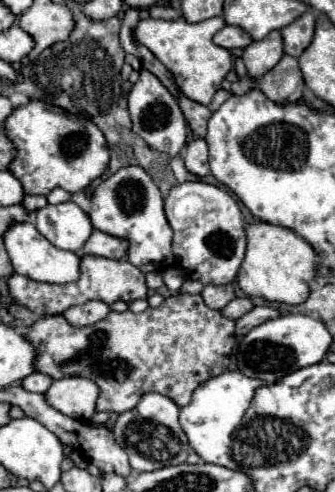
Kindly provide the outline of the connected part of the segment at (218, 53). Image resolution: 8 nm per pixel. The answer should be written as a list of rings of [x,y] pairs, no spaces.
[[[221,16],[217,18],[209,18],[197,24],[189,24],[183,18],[179,20],[155,20],[155,18],[147,18],[141,20],[137,30],[135,30],[135,38],[153,52],[153,56],[165,64],[165,68],[173,74],[179,90],[199,102],[199,104],[209,104],[213,94],[221,88],[223,78],[227,76],[227,72],[233,68],[233,60],[229,50],[213,44],[213,34],[219,32],[219,28],[225,26],[225,20]]]

